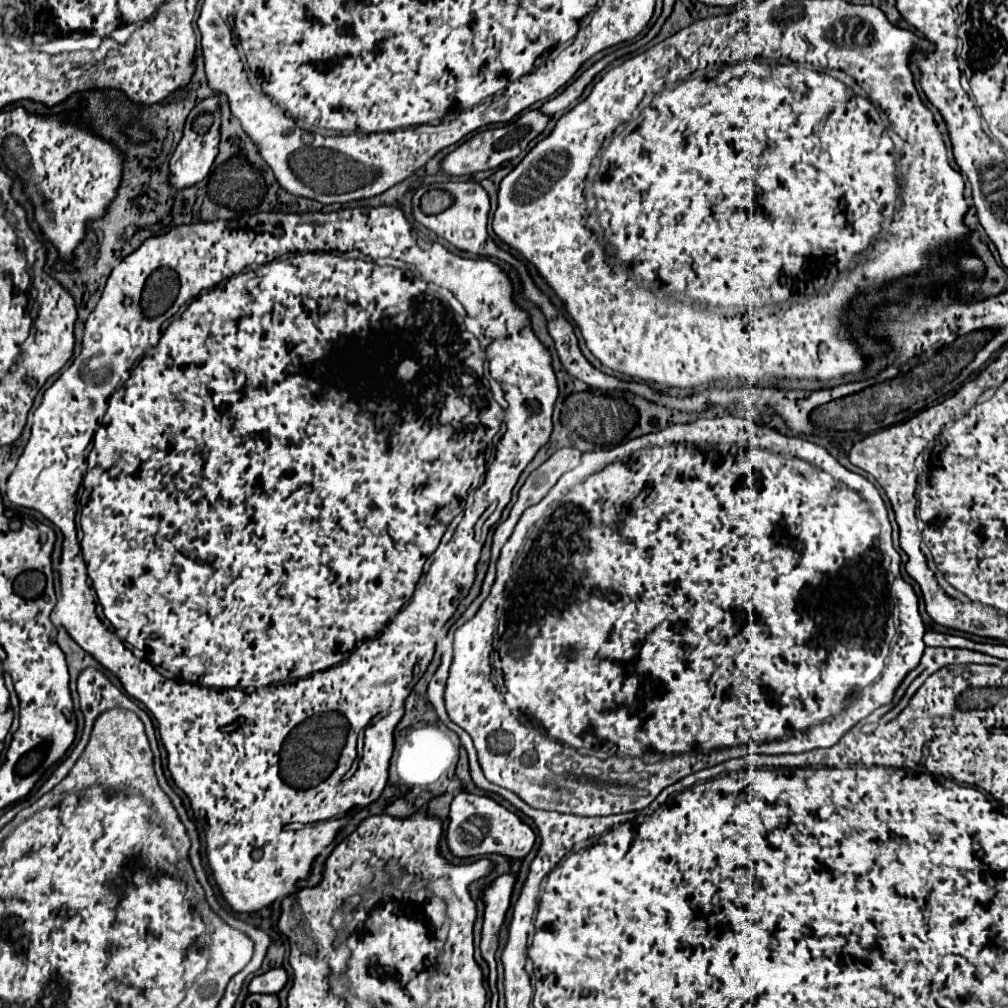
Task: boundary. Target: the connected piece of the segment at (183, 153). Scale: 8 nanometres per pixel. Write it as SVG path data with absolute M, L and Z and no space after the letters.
M217 115L209 131L201 135L195 133L191 125L184 126L183 139L171 157L169 181L173 187L191 187L205 179L219 153L219 127L221 115Z

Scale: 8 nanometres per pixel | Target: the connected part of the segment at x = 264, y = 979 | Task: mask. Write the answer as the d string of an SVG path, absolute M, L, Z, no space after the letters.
M271 969L249 983L251 993L279 993L287 983L285 969Z

